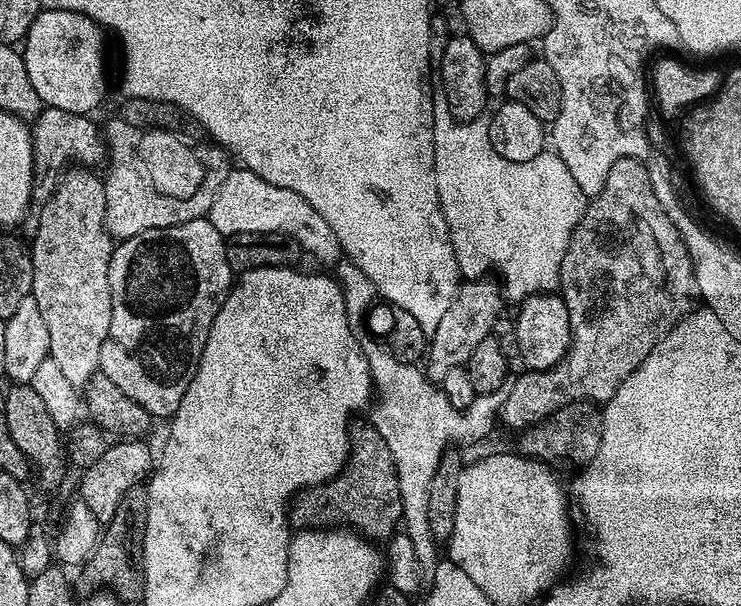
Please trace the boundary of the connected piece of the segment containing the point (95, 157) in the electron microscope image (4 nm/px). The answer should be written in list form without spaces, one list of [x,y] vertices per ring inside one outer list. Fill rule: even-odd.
[[[45,107],[36,116],[30,131],[32,133],[32,203],[36,208],[44,206],[59,184],[63,172],[69,167],[68,162],[78,163],[87,168],[98,168],[107,159],[107,145],[103,133],[97,128],[92,118],[87,115],[73,114],[58,107]]]

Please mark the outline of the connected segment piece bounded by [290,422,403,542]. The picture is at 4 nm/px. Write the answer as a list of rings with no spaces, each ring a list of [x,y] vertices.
[[[365,422],[351,429],[348,463],[338,476],[326,484],[305,487],[290,505],[290,524],[296,530],[332,530],[343,526],[373,542],[388,542],[398,532],[403,518],[402,497],[398,486],[398,470],[390,449],[378,430]]]

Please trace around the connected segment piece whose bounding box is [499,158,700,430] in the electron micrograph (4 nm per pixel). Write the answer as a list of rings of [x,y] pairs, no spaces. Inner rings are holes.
[[[624,158],[619,160],[610,168],[610,174],[606,174],[606,186],[597,196],[591,197],[590,203],[585,207],[584,216],[578,222],[578,226],[567,237],[566,258],[562,258],[562,270],[560,271],[559,295],[563,296],[566,302],[566,310],[570,314],[570,330],[572,331],[572,345],[568,347],[568,352],[560,364],[556,364],[550,370],[545,372],[523,371],[517,375],[517,382],[514,390],[511,391],[510,398],[502,406],[499,419],[504,422],[508,428],[523,430],[533,428],[536,424],[541,424],[549,416],[562,410],[567,404],[577,402],[607,402],[612,399],[613,394],[626,382],[626,378],[631,374],[639,364],[654,350],[654,346],[664,335],[671,330],[682,318],[686,318],[695,312],[700,300],[700,291],[696,285],[696,270],[692,267],[692,259],[684,245],[684,238],[676,229],[667,212],[658,202],[654,186],[650,186],[650,174],[648,173],[647,163],[640,158]]]

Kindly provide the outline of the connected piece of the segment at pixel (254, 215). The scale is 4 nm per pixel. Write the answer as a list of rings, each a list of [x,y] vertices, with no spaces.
[[[243,166],[233,167],[229,171],[206,219],[212,223],[214,230],[218,230],[226,238],[255,232],[281,232],[295,238],[307,255],[309,252],[329,266],[335,265],[342,256],[338,234],[330,230],[326,218],[322,218],[322,214],[318,214],[318,210],[314,210],[314,206],[310,206],[310,202],[306,202],[302,194],[274,186],[266,182],[266,178],[258,178],[258,174]]]

